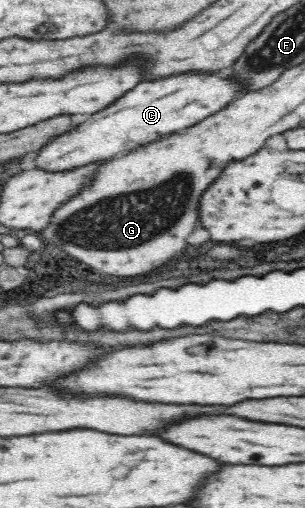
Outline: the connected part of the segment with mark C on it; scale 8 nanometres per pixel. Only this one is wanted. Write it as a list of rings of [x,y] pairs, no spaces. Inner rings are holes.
[[[227,70],[176,73],[143,81],[115,103],[81,118],[77,125],[44,143],[36,151],[35,167],[45,173],[67,173],[85,165],[106,162],[215,115],[249,89],[248,81],[230,75]]]

